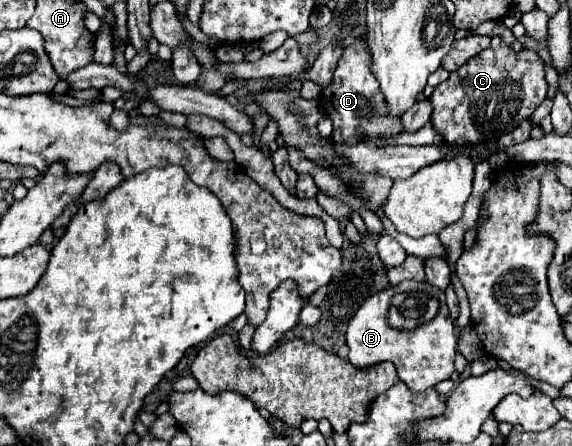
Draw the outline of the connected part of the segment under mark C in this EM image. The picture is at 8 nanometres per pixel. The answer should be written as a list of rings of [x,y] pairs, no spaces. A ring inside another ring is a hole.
[[[493,37],[489,49],[469,59],[465,65],[453,71],[445,83],[435,87],[429,99],[433,103],[431,123],[447,143],[495,143],[501,135],[511,133],[523,119],[529,119],[545,97],[547,97],[545,63],[537,55],[537,51],[521,49],[519,53],[515,53],[499,37]]]

